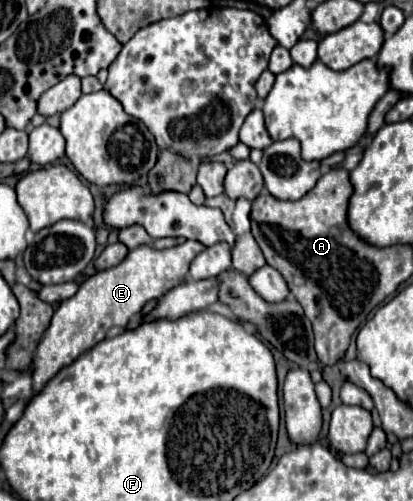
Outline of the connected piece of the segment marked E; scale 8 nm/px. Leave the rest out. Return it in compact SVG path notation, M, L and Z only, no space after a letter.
M184 241L182 245L156 251L150 245L136 247L128 253L128 257L112 267L98 271L90 279L86 279L78 293L66 301L60 303L56 309L44 337L40 339L34 359L32 359L32 387L34 393L40 393L44 385L62 369L68 367L76 357L80 357L84 351L92 349L96 343L108 337L114 329L124 329L128 325L128 319L140 309L152 301L162 297L168 289L180 285L188 273L190 261L204 251L206 247L200 241Z

